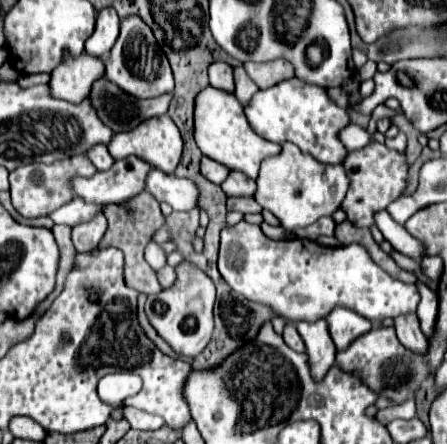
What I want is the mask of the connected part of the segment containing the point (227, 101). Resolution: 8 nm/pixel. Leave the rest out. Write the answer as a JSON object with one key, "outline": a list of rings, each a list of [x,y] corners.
{"outline":[[[210,85],[204,87],[194,99],[194,141],[206,157],[220,161],[228,169],[238,169],[246,173],[250,179],[258,175],[260,163],[266,157],[276,155],[280,149],[278,143],[266,141],[250,129],[244,117],[244,109],[234,93],[228,93]]]}

